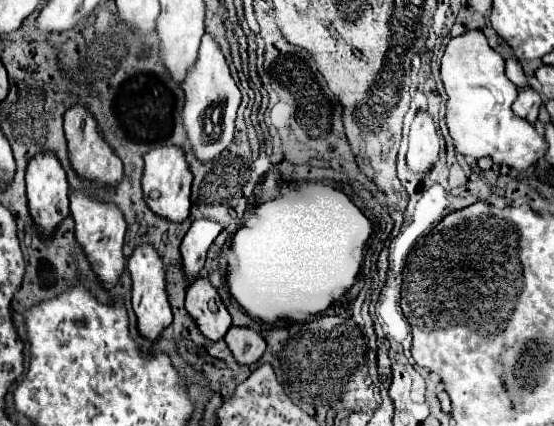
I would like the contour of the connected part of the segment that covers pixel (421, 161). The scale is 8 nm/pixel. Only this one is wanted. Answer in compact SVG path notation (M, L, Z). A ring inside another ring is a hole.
M422 110L410 126L410 148L406 162L414 172L428 172L438 160L438 134L432 116Z

